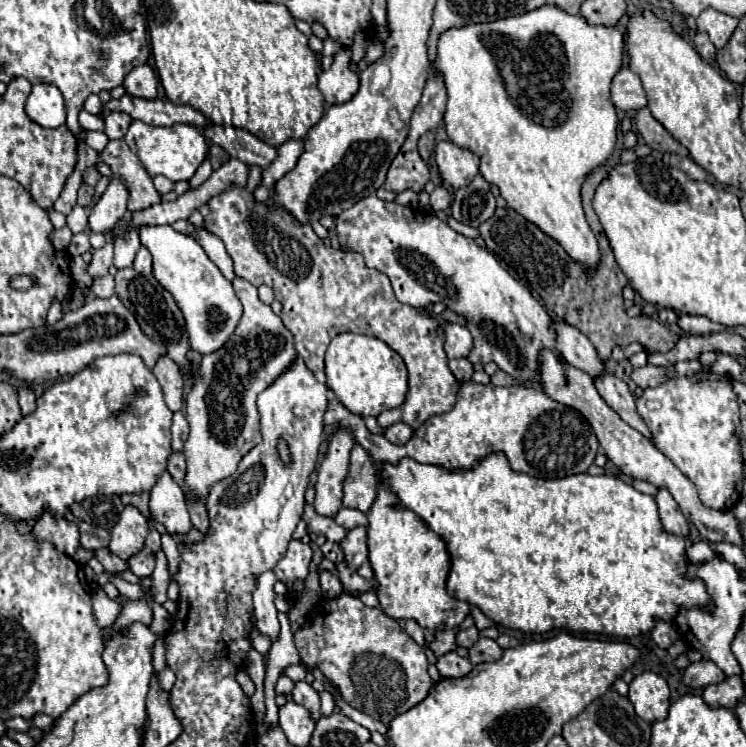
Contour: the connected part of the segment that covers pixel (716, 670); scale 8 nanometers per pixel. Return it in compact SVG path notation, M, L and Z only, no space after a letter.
M710 659L694 661L682 673L682 683L692 689L704 689L706 685L722 683L724 679L726 679L726 675L722 673L722 669Z

